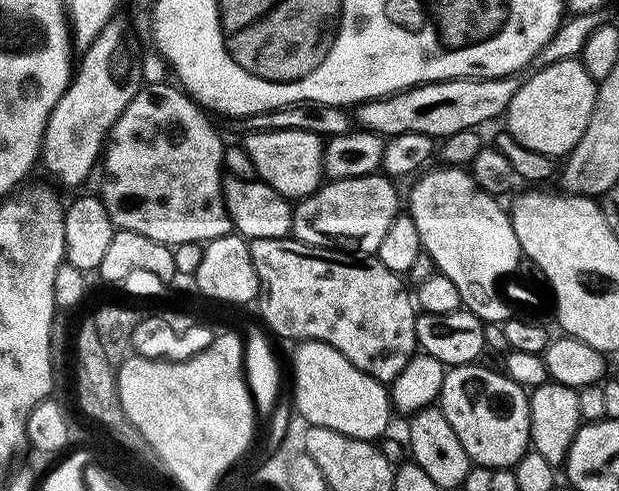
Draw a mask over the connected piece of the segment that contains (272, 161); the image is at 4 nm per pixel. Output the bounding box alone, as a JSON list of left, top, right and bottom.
[244,130,324,203]

